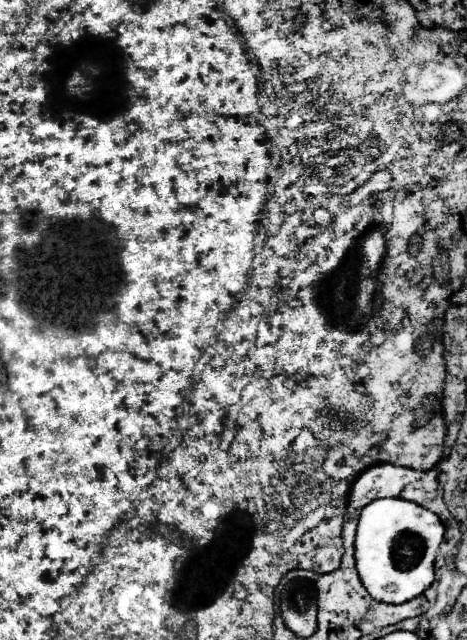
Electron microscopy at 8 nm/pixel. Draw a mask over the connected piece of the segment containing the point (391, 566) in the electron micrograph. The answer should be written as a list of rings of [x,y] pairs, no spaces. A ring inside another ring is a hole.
[[[376,499],[368,503],[360,513],[354,543],[356,571],[364,589],[382,603],[406,603],[422,595],[434,583],[434,561],[442,539],[442,521],[412,501]]]

